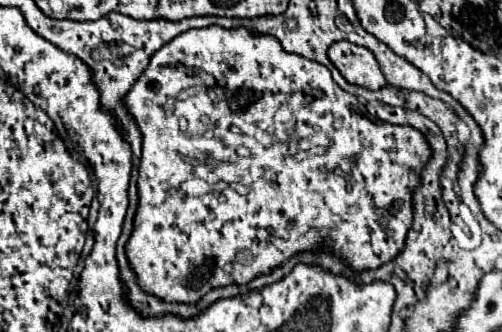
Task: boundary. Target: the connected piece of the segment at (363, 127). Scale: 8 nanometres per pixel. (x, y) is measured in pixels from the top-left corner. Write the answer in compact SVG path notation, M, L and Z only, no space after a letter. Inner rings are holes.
M209 26L187 30L153 54L149 66L125 94L123 104L133 116L143 138L143 154L137 180L139 204L133 218L133 232L125 244L127 260L143 292L157 296L163 302L197 304L209 290L229 286L233 282L245 286L253 278L273 272L299 252L317 252L329 248L353 272L375 270L403 252L407 230L413 224L413 194L421 184L421 172L425 164L433 156L431 144L413 126L371 122L365 118L357 108L357 105L361 105L357 97L341 90L333 82L327 66L301 58L299 54L285 52L277 38L271 34L255 34L245 26ZM203 72L215 78L218 108L227 107L225 109L228 111L224 114L235 118L225 120L231 124L225 126L227 132L219 132L223 138L217 138L221 141L218 142L218 150L215 146L215 152L213 148L207 150L203 146L205 138L201 140L197 132L197 138L189 138L189 134L179 130L179 106L175 106L173 114L167 114L165 110L167 100L177 96L181 90L203 86ZM307 88L319 88L325 98L309 96ZM238 90L252 90L257 96L249 106L235 112L230 109L225 97ZM283 134L293 138L289 142L289 152L283 150L287 148L287 140L283 140L287 136ZM187 178L249 184L251 192L233 194L233 190L227 187L222 194L214 192L203 196L188 196L179 190L179 184ZM383 216L389 216L387 226L383 226L379 220ZM225 264L233 266L229 274L225 272Z

